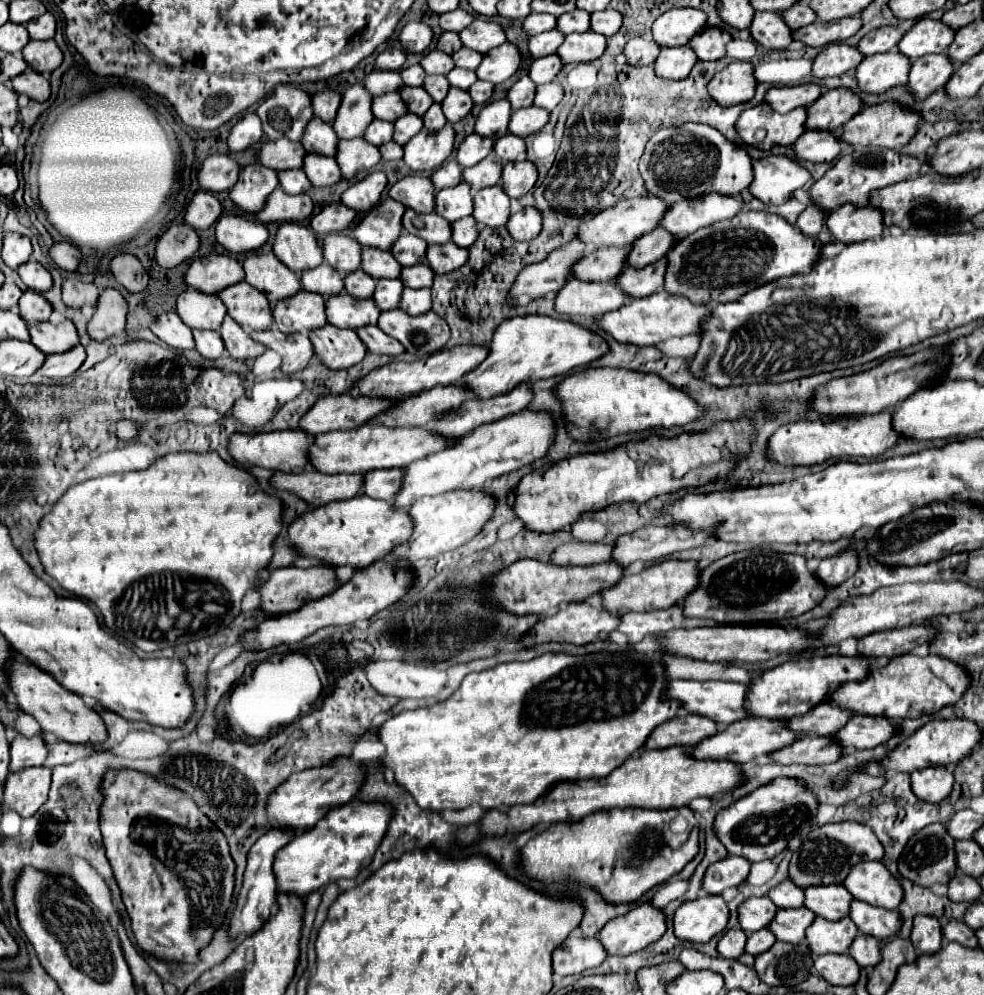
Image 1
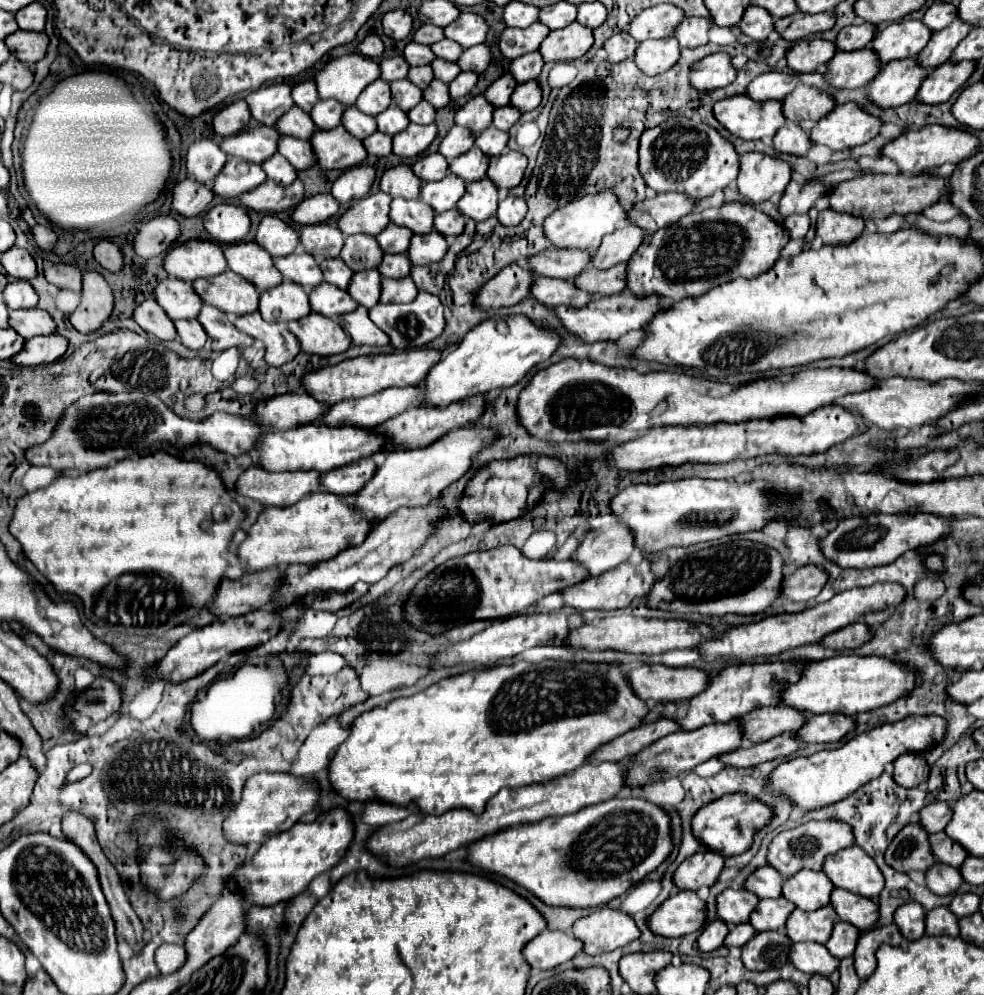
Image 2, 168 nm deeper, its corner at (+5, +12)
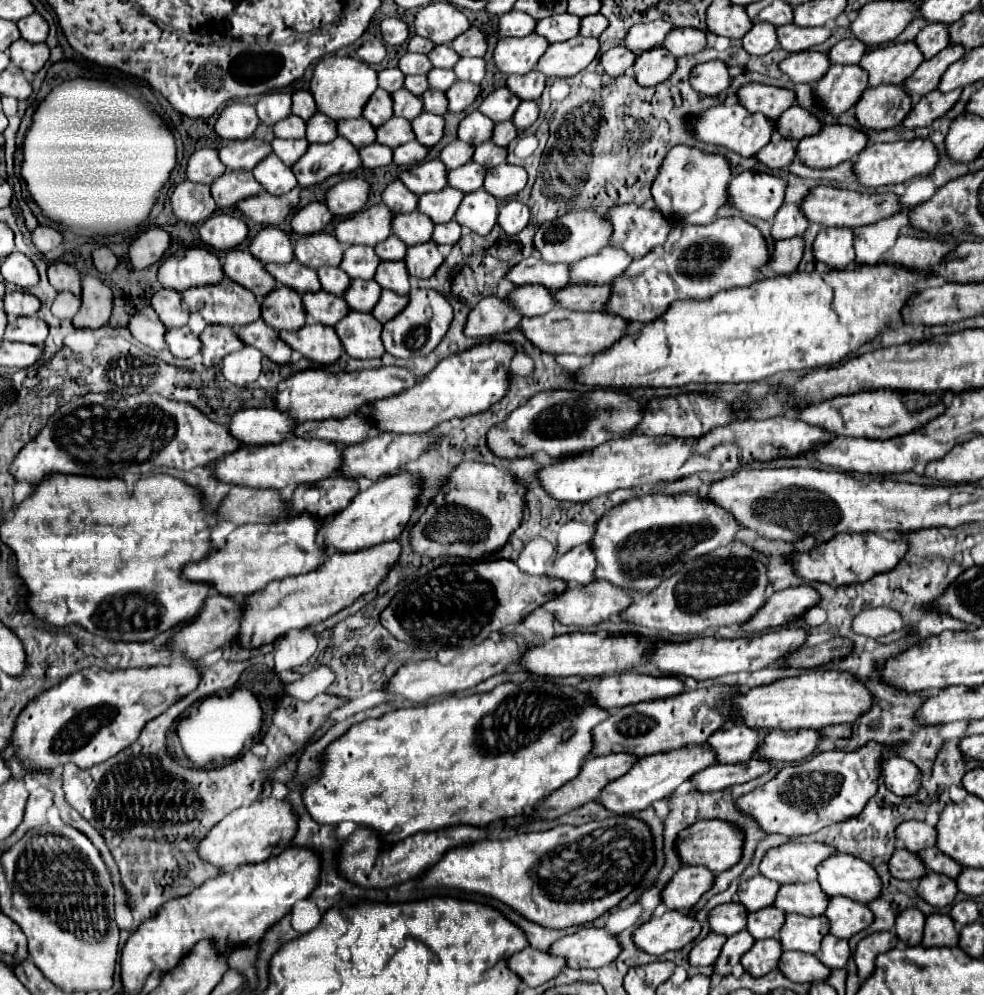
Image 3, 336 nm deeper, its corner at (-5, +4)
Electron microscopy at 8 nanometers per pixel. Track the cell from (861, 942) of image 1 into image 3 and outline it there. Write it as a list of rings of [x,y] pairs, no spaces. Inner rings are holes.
[[[828,935],[822,939],[822,947],[818,953],[820,963],[824,963],[830,969],[838,969],[838,967],[846,967],[848,959],[850,959],[850,947],[846,939],[838,939],[834,935]]]

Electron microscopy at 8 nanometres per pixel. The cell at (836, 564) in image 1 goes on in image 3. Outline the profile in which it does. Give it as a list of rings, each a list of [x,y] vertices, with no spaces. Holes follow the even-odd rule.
[[[798,585],[790,587],[778,593],[772,593],[766,599],[766,605],[754,617],[750,617],[748,623],[744,623],[746,633],[762,633],[772,627],[780,627],[784,623],[792,623],[800,619],[812,605],[816,605],[820,595],[810,585]]]

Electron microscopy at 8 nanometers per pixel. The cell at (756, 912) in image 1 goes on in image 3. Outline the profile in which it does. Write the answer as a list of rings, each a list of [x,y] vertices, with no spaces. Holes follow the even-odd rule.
[[[734,901],[718,905],[708,913],[708,925],[710,925],[710,931],[730,937],[746,929],[746,909]]]

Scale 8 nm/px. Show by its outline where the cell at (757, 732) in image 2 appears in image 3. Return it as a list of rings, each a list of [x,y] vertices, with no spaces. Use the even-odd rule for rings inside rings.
[[[728,725],[712,733],[708,737],[708,745],[716,755],[716,763],[738,763],[754,757],[762,737],[766,737],[766,731],[744,725]]]

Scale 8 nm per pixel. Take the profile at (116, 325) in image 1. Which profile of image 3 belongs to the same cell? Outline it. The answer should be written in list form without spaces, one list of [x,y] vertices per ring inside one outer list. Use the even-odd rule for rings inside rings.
[[[86,275],[82,279],[82,305],[72,325],[78,329],[98,329],[112,315],[112,291],[100,279]]]

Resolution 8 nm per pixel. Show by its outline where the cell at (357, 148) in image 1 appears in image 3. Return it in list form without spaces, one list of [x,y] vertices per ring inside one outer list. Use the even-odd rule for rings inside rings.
[[[336,137],[330,143],[312,143],[306,153],[292,165],[292,171],[300,187],[322,183],[326,177],[336,173],[350,173],[362,165],[358,149],[344,137]]]

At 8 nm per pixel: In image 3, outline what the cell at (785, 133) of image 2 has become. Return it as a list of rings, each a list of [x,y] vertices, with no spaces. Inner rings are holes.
[[[772,137],[772,141],[756,153],[756,161],[770,171],[780,171],[788,167],[796,157],[796,143],[784,137]]]

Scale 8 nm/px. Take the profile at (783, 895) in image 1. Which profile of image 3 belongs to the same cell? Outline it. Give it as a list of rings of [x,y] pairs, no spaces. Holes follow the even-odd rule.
[[[756,875],[748,881],[740,881],[738,885],[738,901],[748,909],[748,911],[758,911],[764,907],[770,907],[776,899],[778,883],[770,881],[762,875]]]

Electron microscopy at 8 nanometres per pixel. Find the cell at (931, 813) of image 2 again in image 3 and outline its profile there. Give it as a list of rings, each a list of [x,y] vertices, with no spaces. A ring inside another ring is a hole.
[[[904,821],[896,829],[896,837],[898,837],[898,841],[902,841],[902,845],[910,853],[918,853],[920,849],[934,847],[936,829],[934,829],[934,825],[928,825],[926,821]]]

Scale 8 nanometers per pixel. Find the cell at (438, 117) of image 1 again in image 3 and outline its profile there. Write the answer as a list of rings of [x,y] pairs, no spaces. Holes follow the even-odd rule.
[[[422,113],[416,119],[412,119],[412,131],[420,145],[434,147],[442,139],[444,117],[434,115],[434,113]]]

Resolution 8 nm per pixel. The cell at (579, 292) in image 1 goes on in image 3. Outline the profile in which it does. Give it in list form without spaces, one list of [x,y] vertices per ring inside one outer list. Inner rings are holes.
[[[524,285],[524,287],[516,287],[514,291],[510,291],[506,295],[506,301],[520,313],[520,315],[542,315],[548,313],[550,309],[554,309],[556,301],[552,297],[552,293],[548,289],[544,289],[542,285]]]

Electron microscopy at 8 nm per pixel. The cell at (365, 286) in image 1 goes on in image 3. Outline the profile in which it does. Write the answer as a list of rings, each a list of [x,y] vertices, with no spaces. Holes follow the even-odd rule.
[[[340,267],[320,269],[318,277],[320,277],[320,283],[322,283],[322,289],[328,291],[328,293],[334,293],[334,295],[342,295],[350,285],[350,277]]]

